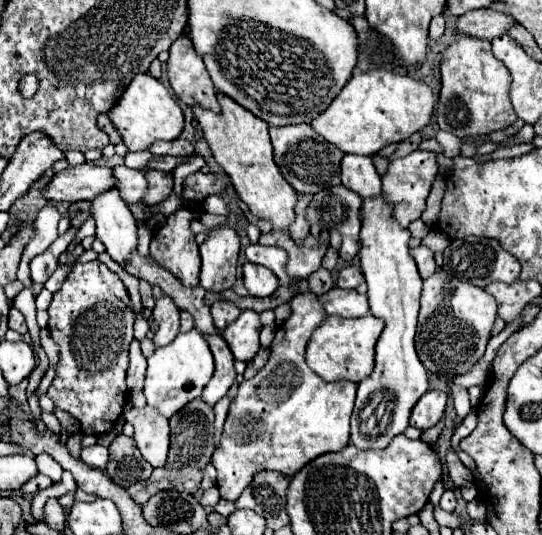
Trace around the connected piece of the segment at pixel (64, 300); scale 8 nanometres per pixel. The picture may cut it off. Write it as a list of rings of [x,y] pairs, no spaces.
[[[75,262],[47,312],[51,338],[61,346],[57,374],[47,394],[57,408],[79,420],[83,434],[101,436],[113,430],[127,402],[125,374],[135,318],[129,292],[103,262]]]

